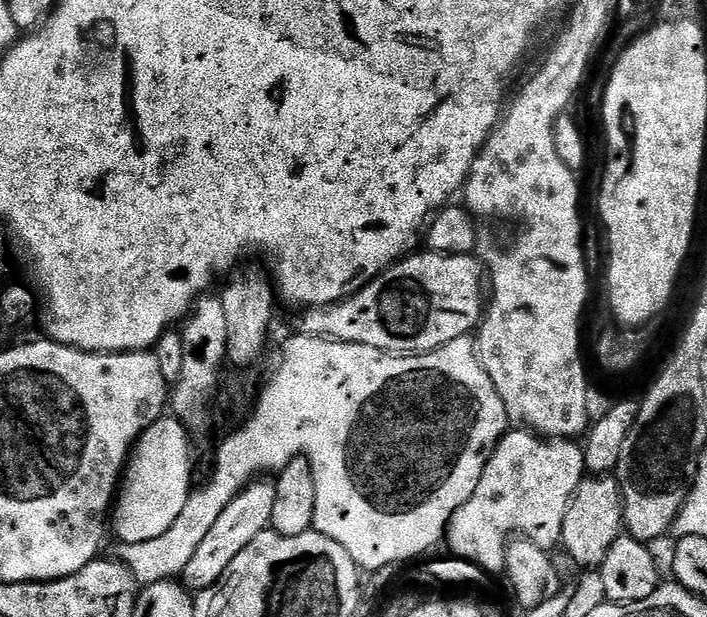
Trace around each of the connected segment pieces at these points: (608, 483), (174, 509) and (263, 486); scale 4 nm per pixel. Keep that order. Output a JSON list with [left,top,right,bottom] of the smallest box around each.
[[562,474,624,570],[110,418,194,544],[182,478,276,593]]

